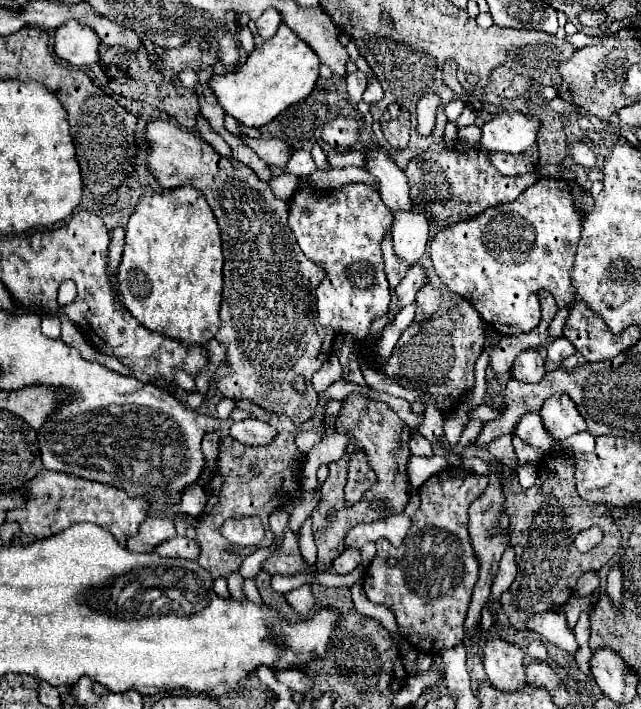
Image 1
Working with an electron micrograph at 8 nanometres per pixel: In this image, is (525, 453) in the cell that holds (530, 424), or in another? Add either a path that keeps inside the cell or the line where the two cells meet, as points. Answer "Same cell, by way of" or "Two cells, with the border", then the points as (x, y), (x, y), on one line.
Two cells, with the border (515, 433), (526, 444), (535, 446), (543, 450), (544, 453)

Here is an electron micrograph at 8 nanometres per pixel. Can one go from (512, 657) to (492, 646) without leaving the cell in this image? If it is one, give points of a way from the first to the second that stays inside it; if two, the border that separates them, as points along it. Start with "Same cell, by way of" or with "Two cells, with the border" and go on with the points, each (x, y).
Same cell, by way of (509, 661)

